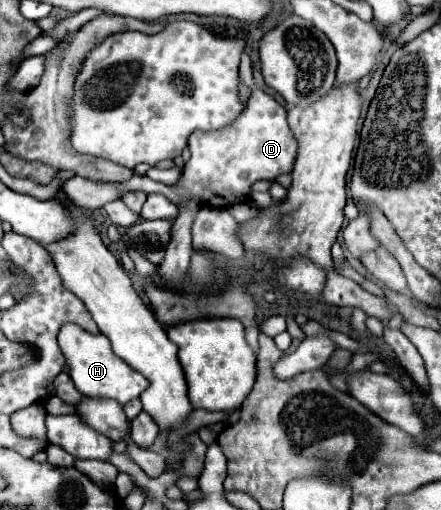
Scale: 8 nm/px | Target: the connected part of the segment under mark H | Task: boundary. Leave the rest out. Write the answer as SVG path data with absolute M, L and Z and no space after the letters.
M64 324L58 334L58 346L66 358L66 364L70 368L70 376L84 396L104 396L104 398L114 398L122 406L130 402L132 398L138 398L150 382L130 368L122 358L116 358L116 354L110 348L110 342L104 334L92 334L88 330L82 330L82 326L76 324Z

